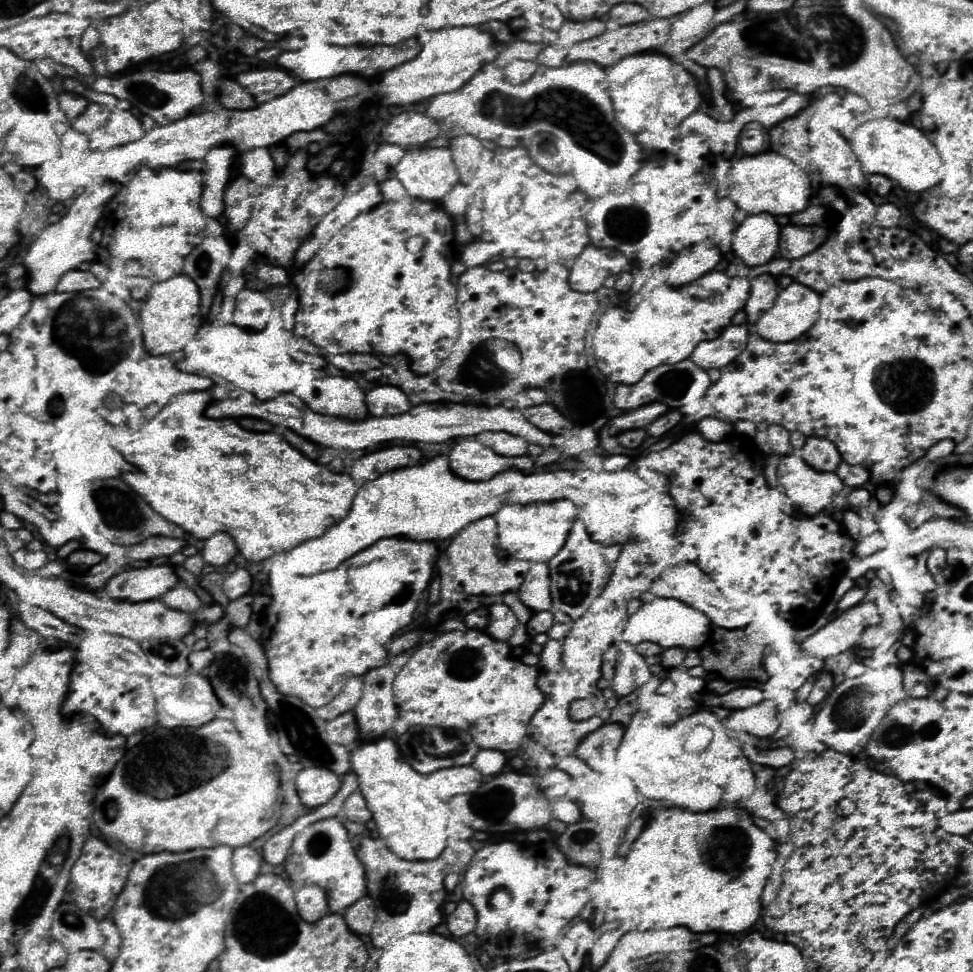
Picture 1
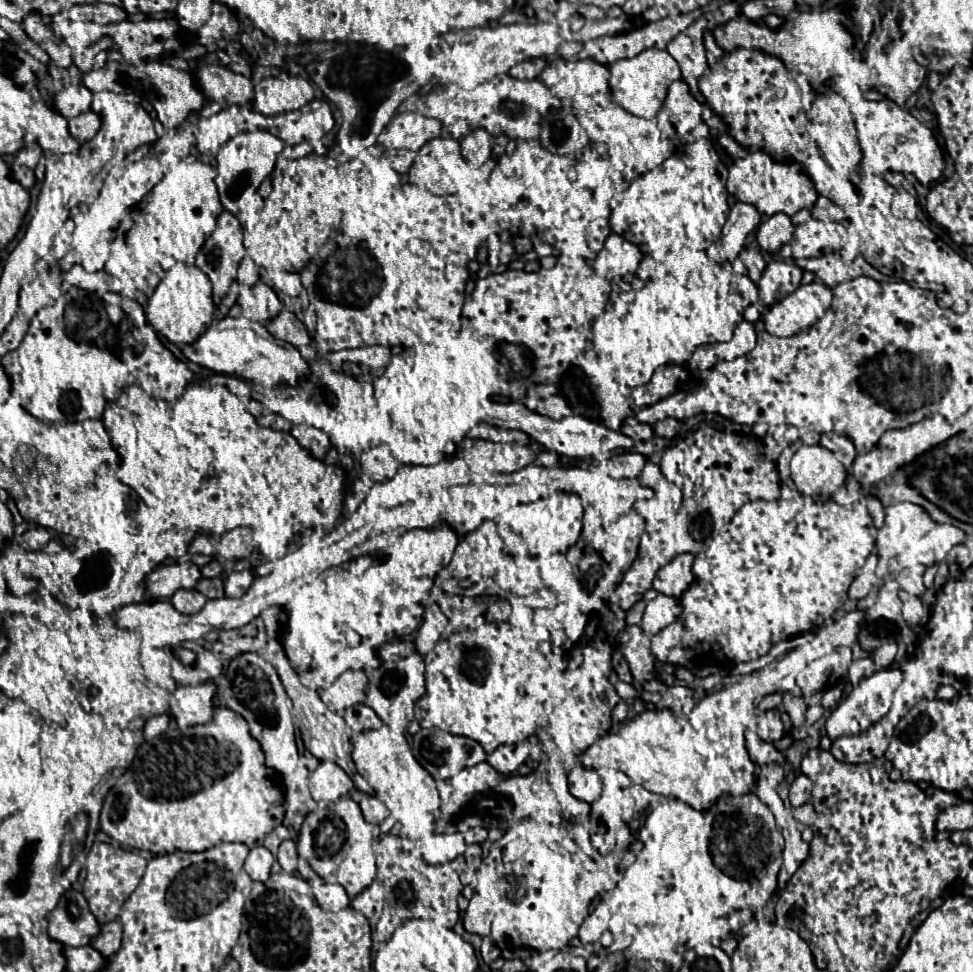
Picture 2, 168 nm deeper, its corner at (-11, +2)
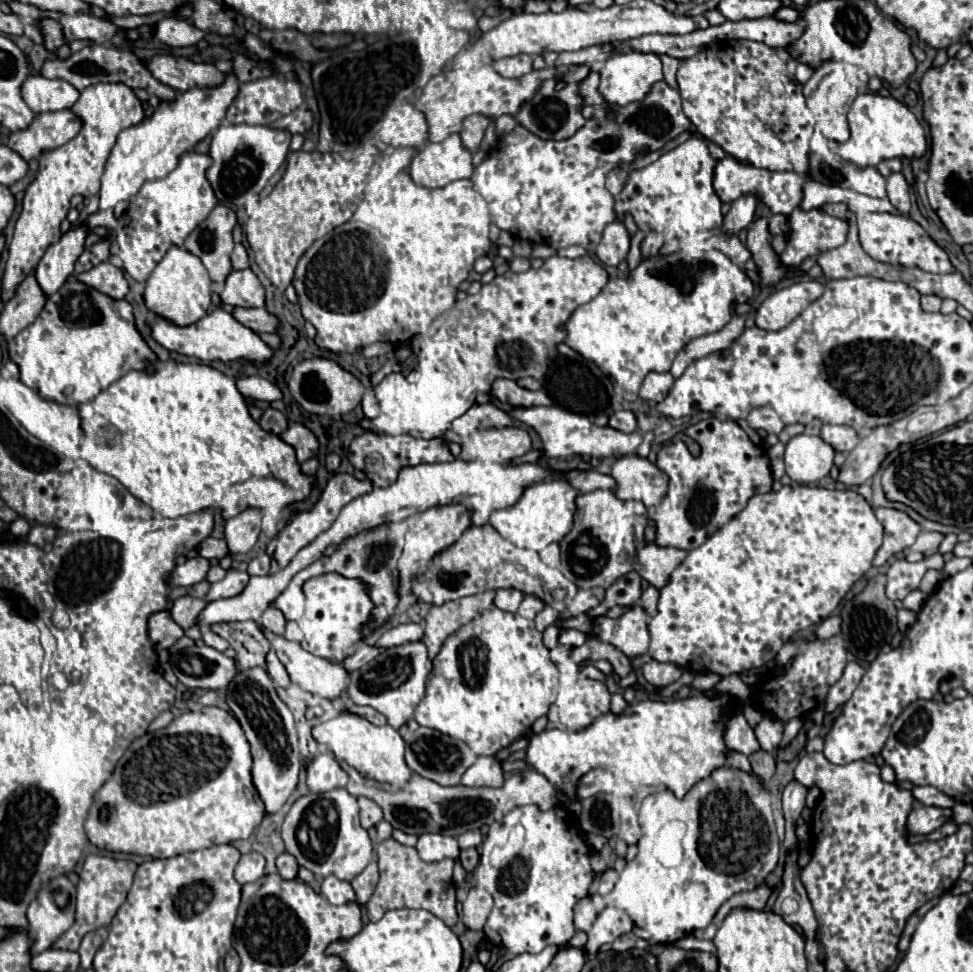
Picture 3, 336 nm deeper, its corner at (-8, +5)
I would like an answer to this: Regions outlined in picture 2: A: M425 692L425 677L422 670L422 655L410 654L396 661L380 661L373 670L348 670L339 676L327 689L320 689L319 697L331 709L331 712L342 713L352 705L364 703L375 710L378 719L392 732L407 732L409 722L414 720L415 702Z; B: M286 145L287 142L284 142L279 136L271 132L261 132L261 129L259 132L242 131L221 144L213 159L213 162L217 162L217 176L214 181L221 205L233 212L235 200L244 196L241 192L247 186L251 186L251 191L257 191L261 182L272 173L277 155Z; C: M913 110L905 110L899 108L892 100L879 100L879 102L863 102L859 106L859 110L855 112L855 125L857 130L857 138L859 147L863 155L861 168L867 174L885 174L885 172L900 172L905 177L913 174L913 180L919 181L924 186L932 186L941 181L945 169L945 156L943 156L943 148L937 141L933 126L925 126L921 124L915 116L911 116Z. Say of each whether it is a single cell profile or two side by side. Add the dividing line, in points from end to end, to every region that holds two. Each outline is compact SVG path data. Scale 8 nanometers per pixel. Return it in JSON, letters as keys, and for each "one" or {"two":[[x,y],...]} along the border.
{"A":{"two":[[368,671],[365,687],[364,702]]},"B":"one","C":"one"}

